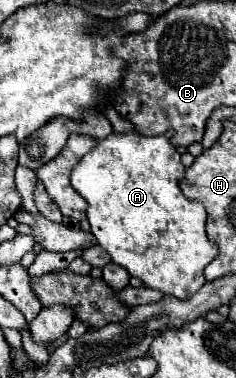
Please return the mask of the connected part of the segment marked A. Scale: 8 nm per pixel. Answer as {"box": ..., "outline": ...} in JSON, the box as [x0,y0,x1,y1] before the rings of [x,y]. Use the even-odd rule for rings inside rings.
{"box":[72,134,218,300],"outline":[[[110,134],[96,144],[72,170],[72,186],[88,202],[90,232],[96,242],[110,254],[112,262],[126,268],[130,276],[144,282],[152,290],[188,300],[204,284],[204,268],[218,254],[218,248],[206,236],[206,210],[202,204],[188,200],[178,182],[184,176],[178,150],[164,136]]]}

